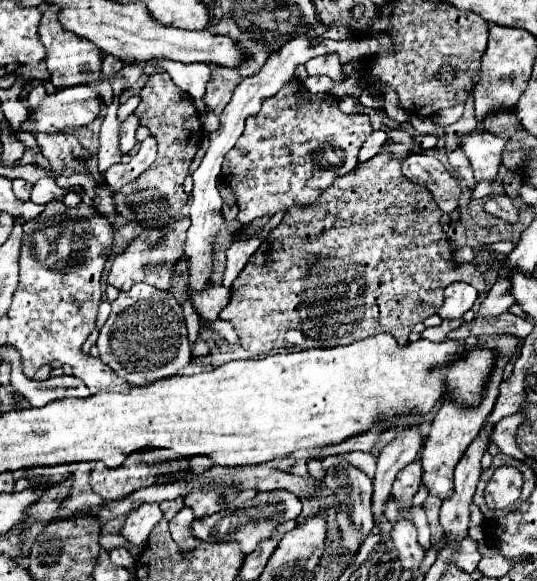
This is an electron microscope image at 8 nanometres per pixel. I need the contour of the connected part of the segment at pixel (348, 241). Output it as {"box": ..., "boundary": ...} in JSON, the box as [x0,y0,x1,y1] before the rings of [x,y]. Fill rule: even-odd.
{"box":[220,141,486,351],"boundary":[[[390,141],[382,153],[360,163],[350,175],[337,177],[318,201],[302,209],[290,209],[282,225],[266,237],[270,243],[264,243],[252,255],[232,285],[230,303],[220,313],[220,319],[234,325],[240,345],[246,351],[338,347],[382,331],[392,333],[400,345],[406,345],[412,327],[434,315],[438,305],[442,305],[444,285],[466,279],[480,293],[484,291],[486,283],[476,281],[474,269],[472,275],[464,275],[462,267],[452,265],[450,239],[440,225],[442,211],[438,211],[432,193],[424,185],[416,185],[402,175],[396,153],[404,157],[410,149]],[[408,199],[424,199],[424,203],[414,207]],[[346,209],[350,209],[356,219],[346,219]]]}

